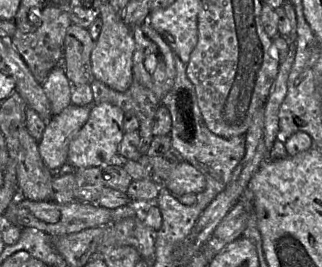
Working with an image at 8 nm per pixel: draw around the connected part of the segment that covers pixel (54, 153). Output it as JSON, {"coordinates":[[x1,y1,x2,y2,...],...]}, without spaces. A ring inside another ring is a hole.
{"coordinates":[[70,104,47,121,38,150,44,164,52,172,67,163,69,144,88,120,90,110,91,106]]}

